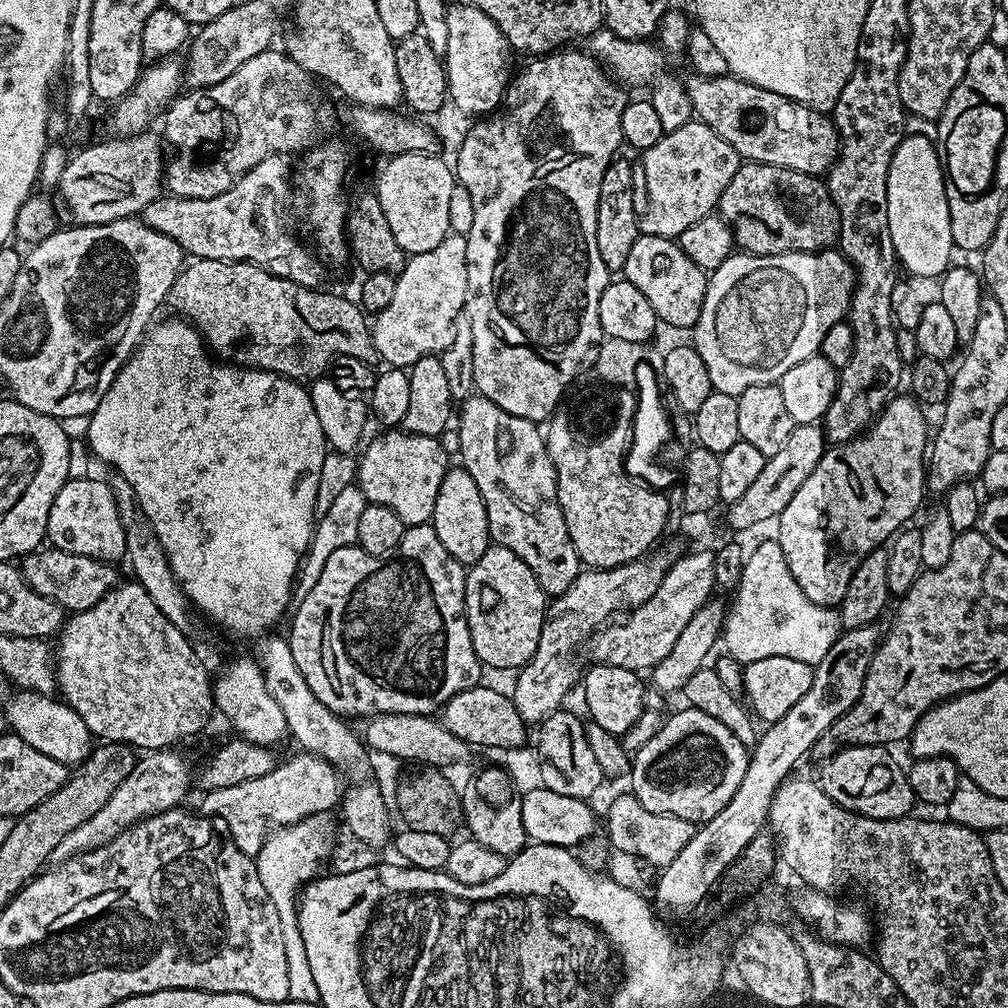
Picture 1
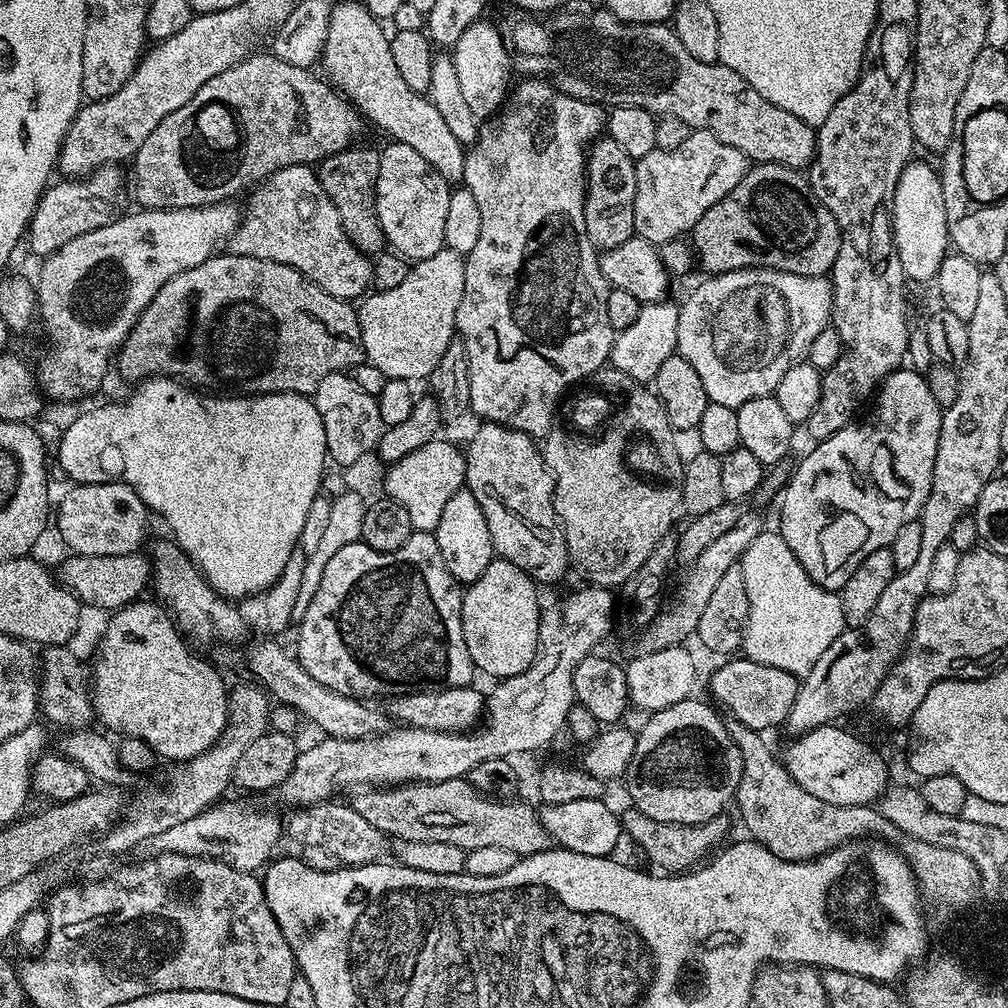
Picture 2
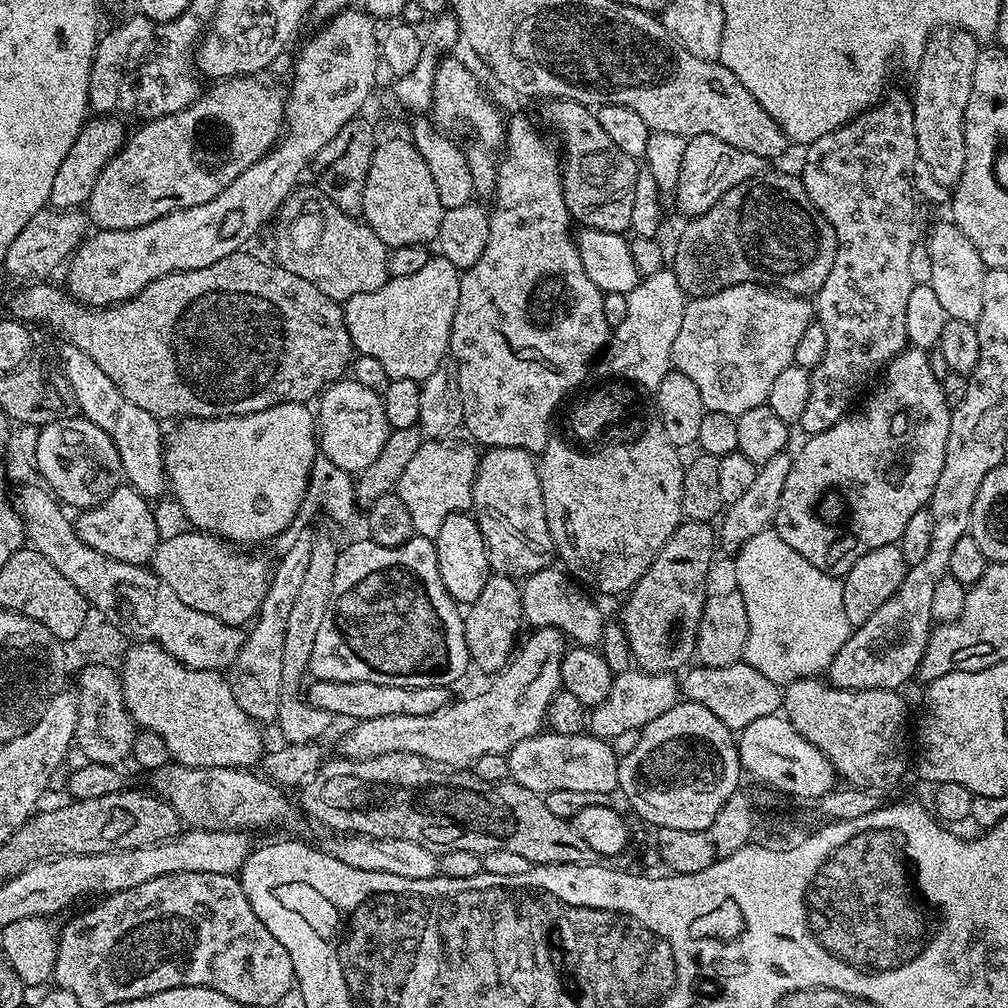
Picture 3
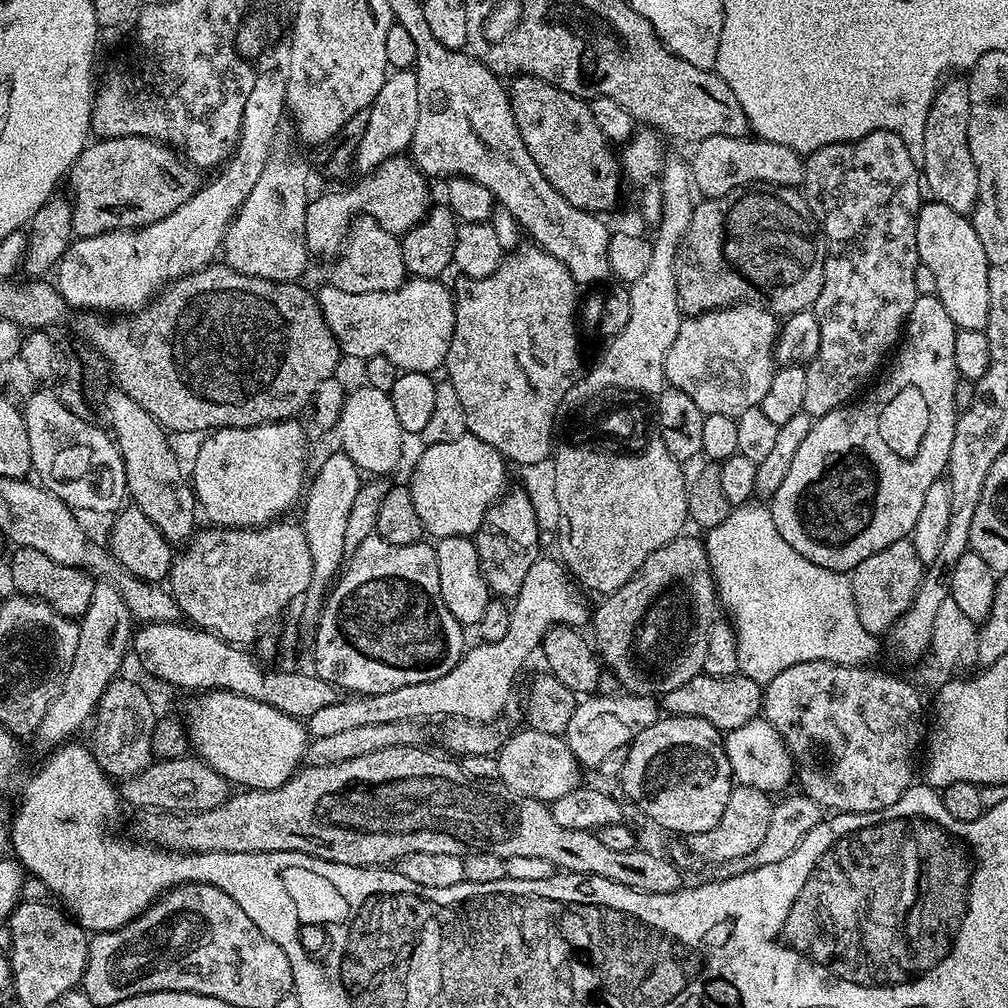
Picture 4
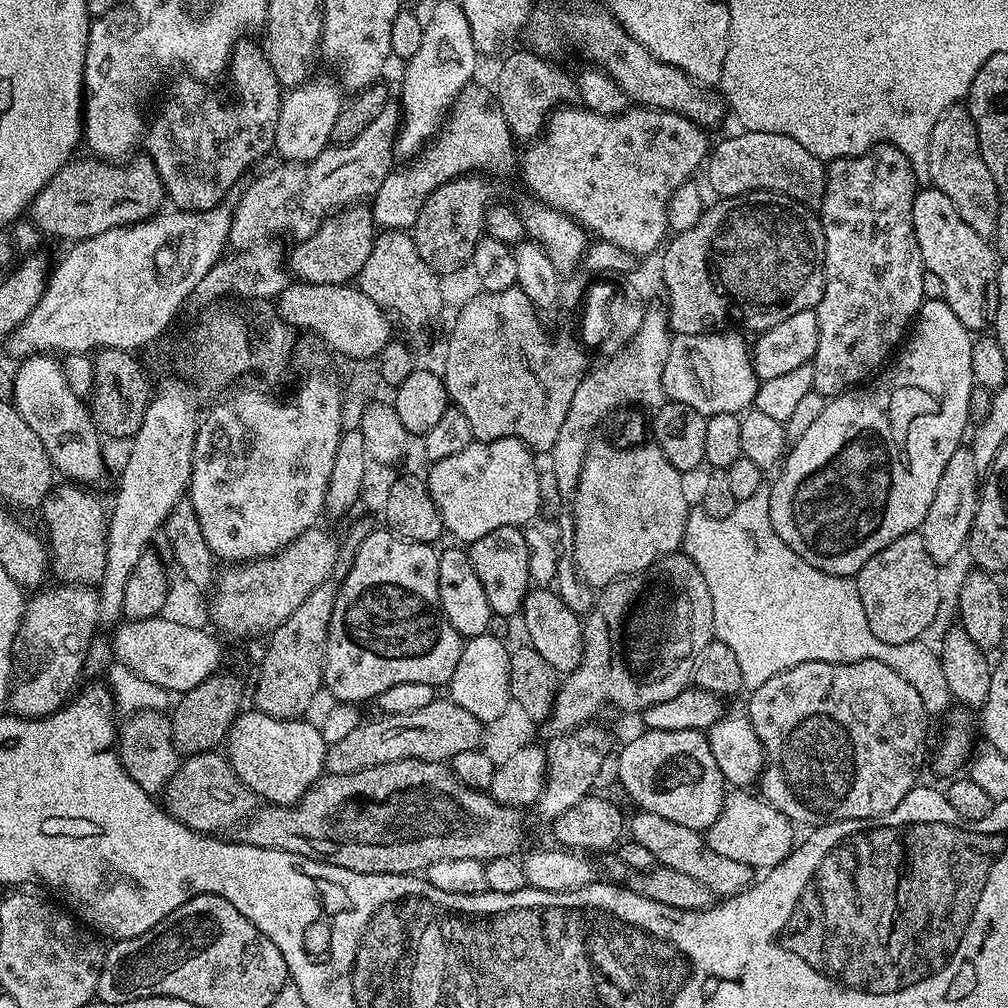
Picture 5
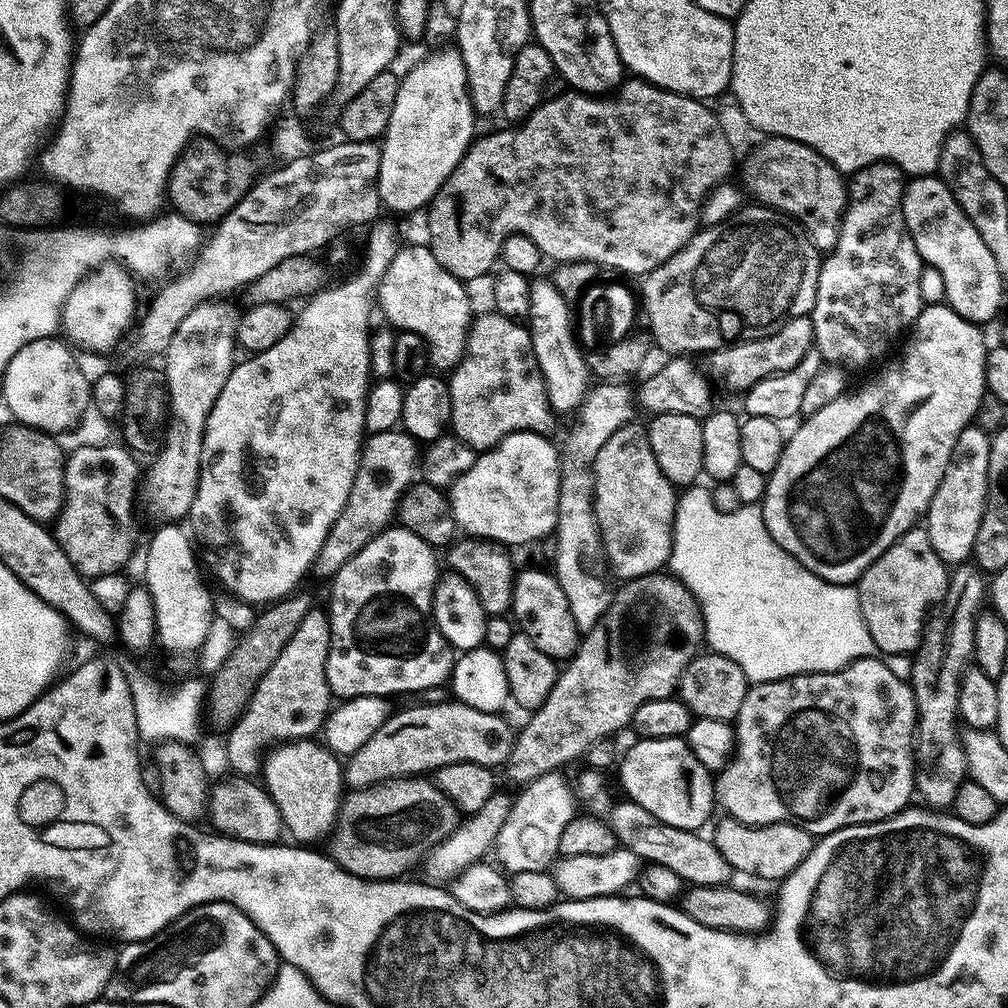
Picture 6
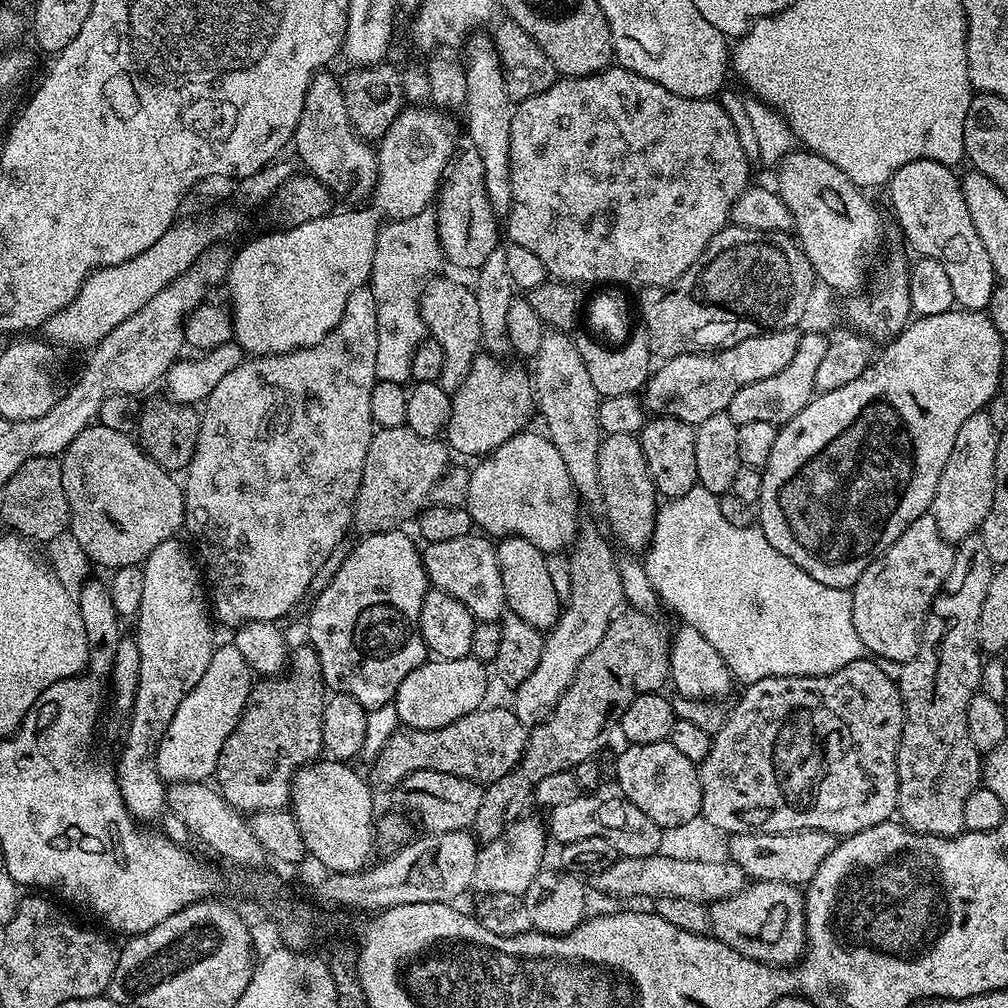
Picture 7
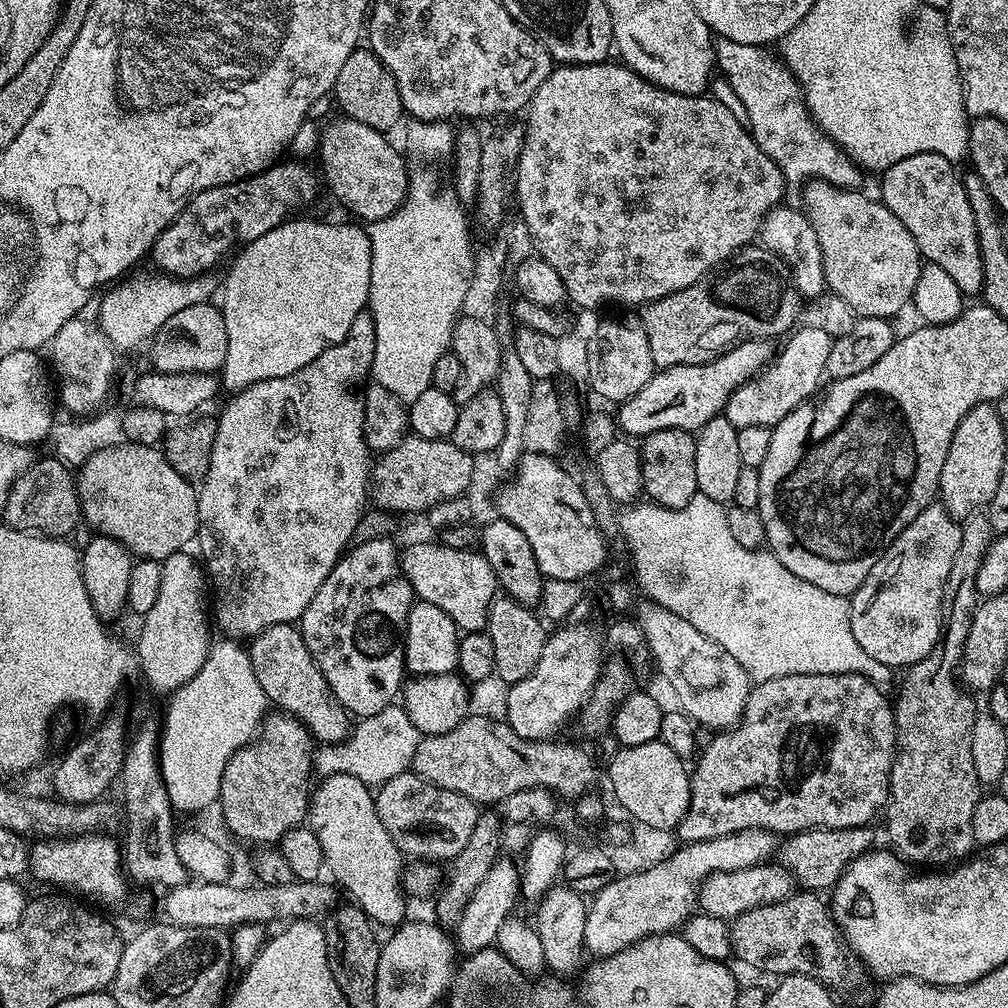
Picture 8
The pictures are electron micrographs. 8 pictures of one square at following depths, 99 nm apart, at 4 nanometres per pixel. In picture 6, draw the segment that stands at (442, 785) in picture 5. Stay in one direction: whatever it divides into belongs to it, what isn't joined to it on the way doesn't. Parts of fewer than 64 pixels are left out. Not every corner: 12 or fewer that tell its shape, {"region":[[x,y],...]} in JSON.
{"region":[[431,779],[343,797],[326,852],[391,880],[461,820]]}

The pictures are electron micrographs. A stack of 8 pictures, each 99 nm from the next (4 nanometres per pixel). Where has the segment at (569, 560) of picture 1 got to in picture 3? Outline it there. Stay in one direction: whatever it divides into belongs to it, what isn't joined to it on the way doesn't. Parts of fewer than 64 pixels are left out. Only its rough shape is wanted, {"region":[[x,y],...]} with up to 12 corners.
{"region":[[487,449],[472,508],[493,573],[554,549],[533,453]]}

